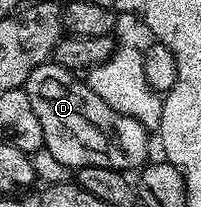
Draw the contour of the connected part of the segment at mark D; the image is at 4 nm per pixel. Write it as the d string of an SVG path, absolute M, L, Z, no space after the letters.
M49 60L30 72L22 88L26 96L30 96L30 104L42 124L44 149L49 150L54 160L63 166L97 166L136 172L149 161L150 130L139 120L110 108L106 101L99 99L91 90L87 81L73 71Z

